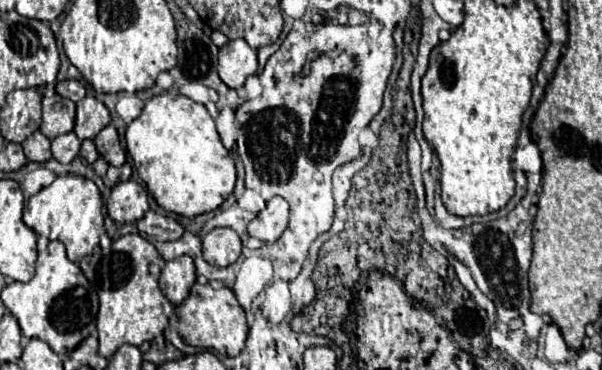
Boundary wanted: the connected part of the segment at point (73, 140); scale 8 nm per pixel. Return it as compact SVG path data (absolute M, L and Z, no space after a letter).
M71 131L71 133L65 133L65 135L59 135L51 141L51 151L53 151L53 157L59 161L59 163L71 163L77 153L79 153L79 147L81 147L81 141L77 139L77 135Z

